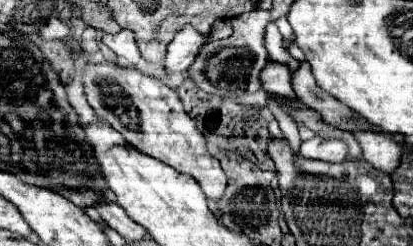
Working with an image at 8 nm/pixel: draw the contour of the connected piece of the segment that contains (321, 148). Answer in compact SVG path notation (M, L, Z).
M311 138L301 142L301 156L309 160L323 160L323 162L343 162L347 158L347 144L341 140L325 140L325 138Z

